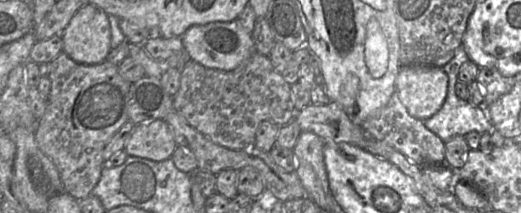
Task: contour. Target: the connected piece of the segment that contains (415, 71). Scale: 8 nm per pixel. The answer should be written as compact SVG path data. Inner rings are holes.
M404 66L396 78L396 93L408 113L426 120L443 106L448 92L448 76L440 67Z

